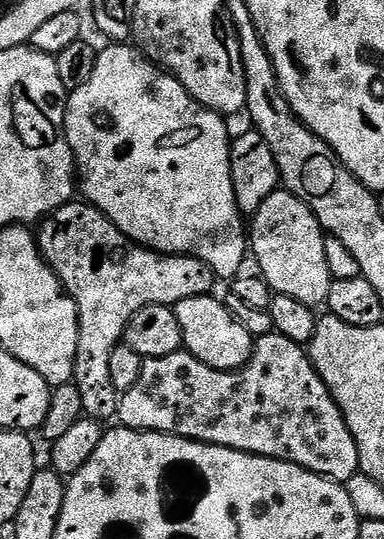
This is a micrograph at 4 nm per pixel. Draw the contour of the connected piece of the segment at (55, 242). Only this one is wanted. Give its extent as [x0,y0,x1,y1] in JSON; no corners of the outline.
[37,201,215,420]

